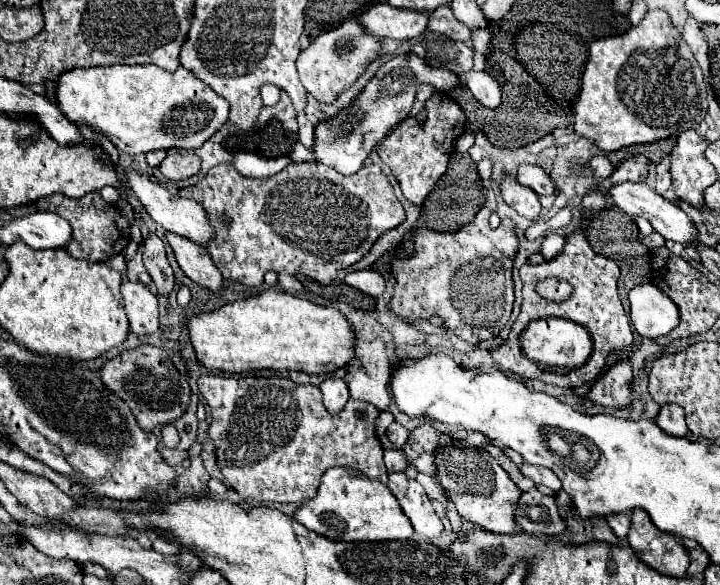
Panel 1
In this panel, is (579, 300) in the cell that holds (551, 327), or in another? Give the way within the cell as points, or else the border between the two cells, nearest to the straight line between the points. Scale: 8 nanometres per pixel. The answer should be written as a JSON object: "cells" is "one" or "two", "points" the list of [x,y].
{"cells":"two","points":[[561,318],[573,321]]}

